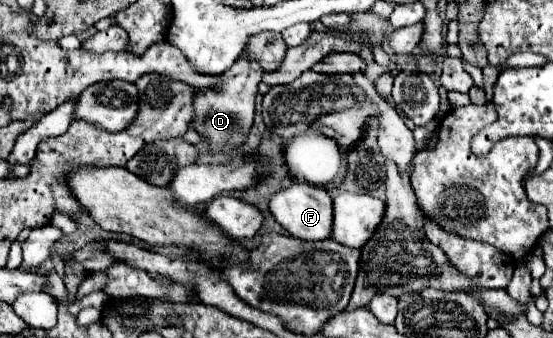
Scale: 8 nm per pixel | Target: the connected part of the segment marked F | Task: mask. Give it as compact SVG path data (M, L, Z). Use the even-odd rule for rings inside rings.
M293 181L289 187L283 187L271 195L269 211L275 217L275 221L291 237L305 239L305 241L321 241L321 239L327 239L331 235L333 207L331 207L331 197L327 193L327 189L323 189L323 187Z

